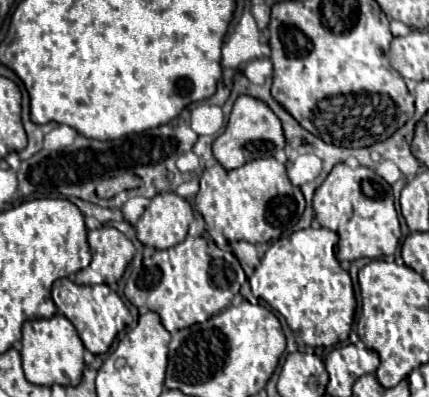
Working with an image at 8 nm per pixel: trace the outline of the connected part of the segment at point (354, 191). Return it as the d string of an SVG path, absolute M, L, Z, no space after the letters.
M344 162L336 164L314 194L314 212L320 226L334 230L340 236L336 252L339 262L390 256L398 248L402 234L394 208L392 186L366 166L350 168Z

